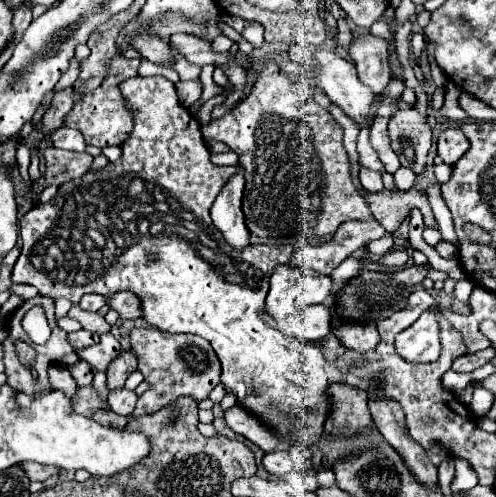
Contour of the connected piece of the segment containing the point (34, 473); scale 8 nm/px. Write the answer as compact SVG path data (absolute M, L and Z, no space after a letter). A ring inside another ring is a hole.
M24 462L20 466L30 480L46 480L46 478L58 474L56 466L44 466L44 464L36 464L36 462Z

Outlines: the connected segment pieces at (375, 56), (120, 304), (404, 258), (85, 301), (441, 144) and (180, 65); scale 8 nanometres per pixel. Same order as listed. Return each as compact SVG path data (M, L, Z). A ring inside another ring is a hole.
M360 34L352 40L348 52L362 84L380 94L390 82L388 42L374 34Z
M116 292L114 296L108 296L108 306L116 310L122 318L140 318L142 308L140 300L132 292Z
M395 250L379 260L380 264L384 264L385 266L391 267L403 267L408 261L408 255L401 250Z
M86 294L86 296L82 296L82 300L80 300L80 308L82 310L100 310L102 306L106 304L106 298L104 296L100 296L100 294Z
M448 128L438 136L438 156L446 164L456 164L458 158L470 148L468 138L460 128Z
M176 56L174 70L180 74L180 80L196 80L198 74L200 74L200 68L190 64L190 62L186 62L182 56Z

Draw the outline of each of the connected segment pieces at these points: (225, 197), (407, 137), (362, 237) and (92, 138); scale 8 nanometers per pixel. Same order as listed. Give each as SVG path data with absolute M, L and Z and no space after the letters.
M242 168L226 182L226 188L218 194L212 206L212 222L224 234L226 242L234 248L244 248L250 244L250 232L244 224L242 214L242 192L244 192L246 178L242 176Z
M398 108L388 122L388 136L392 150L404 160L402 166L412 166L414 172L420 174L424 170L432 140L432 130L426 124L426 116L414 108Z
M344 222L330 242L300 248L290 258L290 264L320 274L332 274L332 270L354 250L364 248L368 242L378 240L384 234L386 230L378 222Z
M116 56L110 66L108 66L108 76L104 78L104 82L90 94L84 94L80 98L78 104L74 104L74 108L68 112L64 124L70 128L76 128L84 134L86 144L94 144L98 148L104 148L108 144L122 144L130 130L132 130L132 114L126 108L124 98L118 92L118 84L130 76L138 74L138 66L140 66L140 58L132 58L128 60L126 56Z

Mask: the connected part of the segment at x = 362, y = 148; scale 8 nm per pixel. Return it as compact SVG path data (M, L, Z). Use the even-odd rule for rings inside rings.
M360 132L358 134L358 154L360 154L360 164L378 172L384 172L384 164L378 160L376 152L372 150L370 142L368 142L368 132Z

